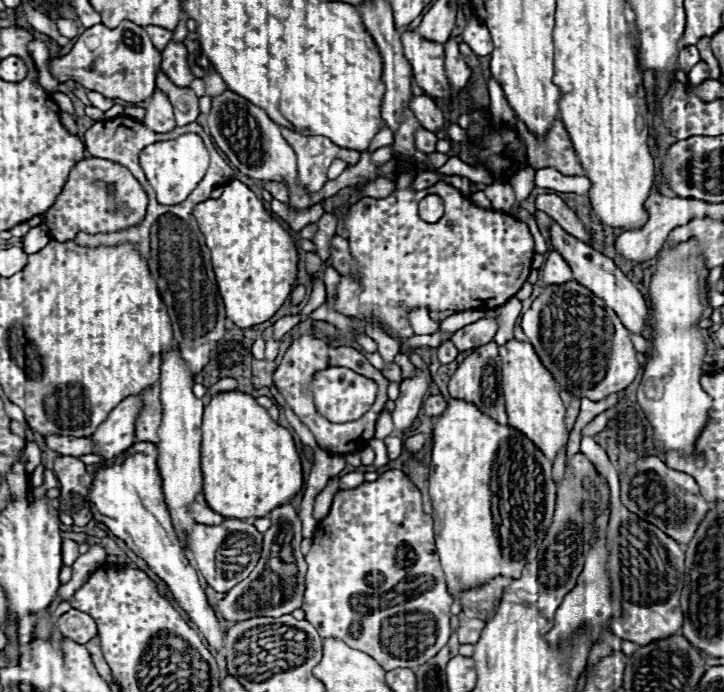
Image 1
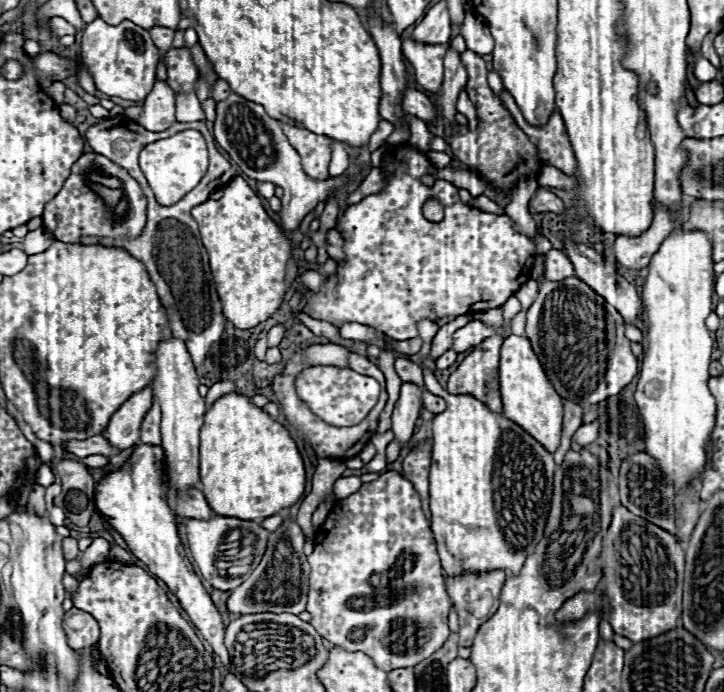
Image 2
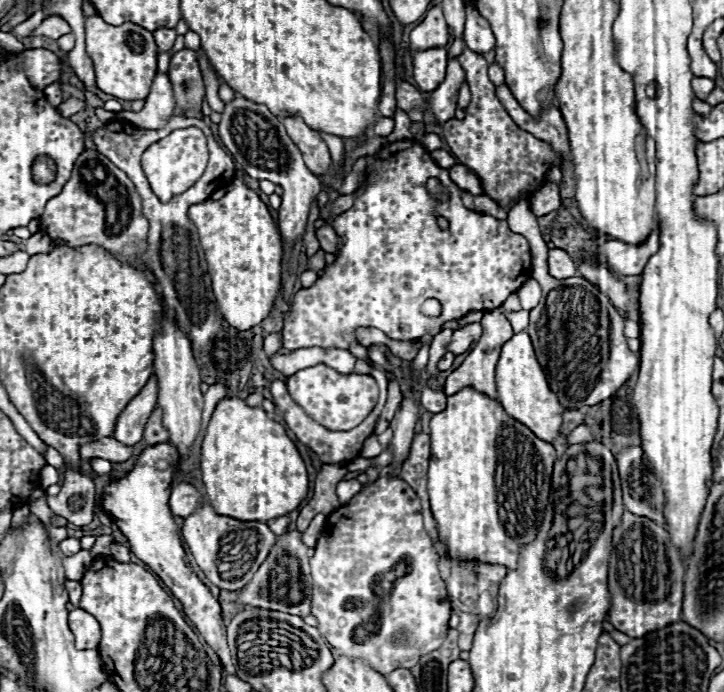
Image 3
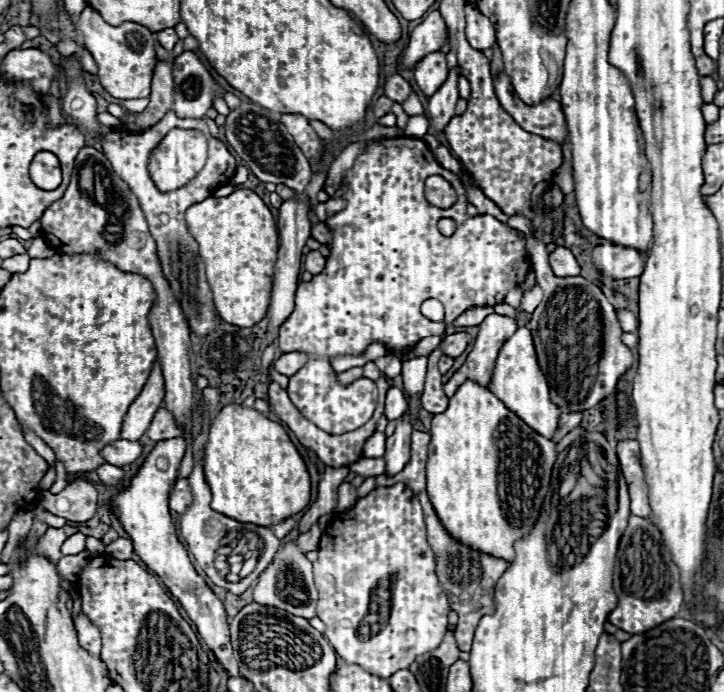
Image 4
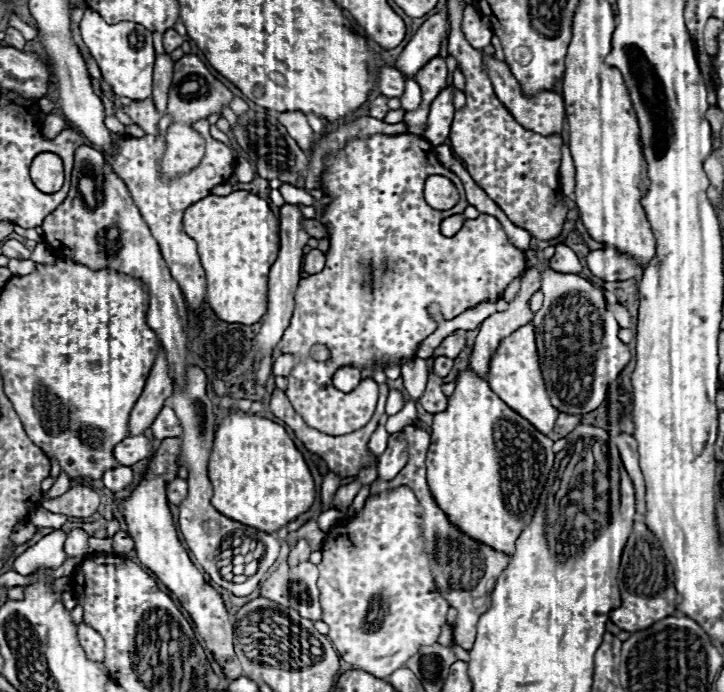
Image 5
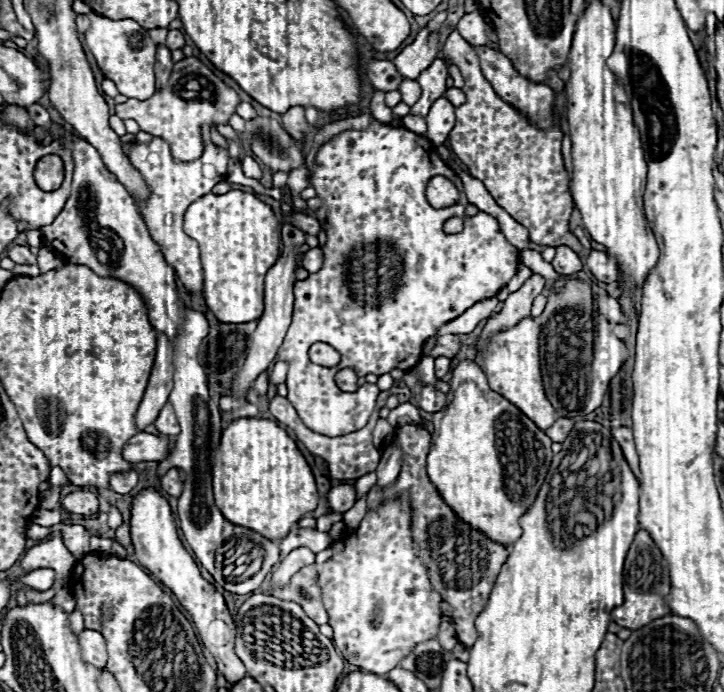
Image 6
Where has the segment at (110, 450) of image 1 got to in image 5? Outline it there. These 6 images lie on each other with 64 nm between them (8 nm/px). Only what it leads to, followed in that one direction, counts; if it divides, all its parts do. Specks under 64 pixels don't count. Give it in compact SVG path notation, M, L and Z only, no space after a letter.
M160 348L158 358L152 366L152 372L146 380L146 388L130 412L130 422L128 422L130 436L142 434L146 428L152 426L152 420L158 416L158 412L162 410L162 406L164 406L166 398L172 394L172 390L174 390L174 386L172 386L172 378L170 378L168 360L164 356L164 348Z

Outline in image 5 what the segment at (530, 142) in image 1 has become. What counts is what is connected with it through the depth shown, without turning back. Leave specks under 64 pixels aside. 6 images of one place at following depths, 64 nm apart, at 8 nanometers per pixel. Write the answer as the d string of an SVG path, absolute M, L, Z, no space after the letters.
M484 54L484 64L488 70L488 76L492 80L496 96L502 100L502 104L512 112L512 116L528 130L538 134L560 134L562 132L562 120L564 120L564 98L552 90L548 92L536 92L536 96L524 96L518 80L512 76L508 64L504 60L494 58L492 54Z

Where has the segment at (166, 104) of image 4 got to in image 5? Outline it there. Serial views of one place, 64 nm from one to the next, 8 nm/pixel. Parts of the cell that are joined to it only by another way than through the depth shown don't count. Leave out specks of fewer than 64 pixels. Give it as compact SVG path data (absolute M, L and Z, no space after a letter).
M162 52L156 56L156 66L154 66L154 92L152 92L152 98L154 98L154 104L158 110L164 110L166 106L166 98L168 98L168 90L170 90L170 84L172 84L172 58Z

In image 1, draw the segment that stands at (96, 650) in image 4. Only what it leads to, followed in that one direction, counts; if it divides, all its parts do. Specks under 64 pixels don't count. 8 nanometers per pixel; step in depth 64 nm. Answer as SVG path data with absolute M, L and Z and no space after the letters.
M76 608L68 610L66 614L62 614L58 618L58 630L62 632L64 638L68 638L76 644L86 644L98 634L98 628L96 628L96 622L92 620L92 616L88 616L86 612L80 612Z

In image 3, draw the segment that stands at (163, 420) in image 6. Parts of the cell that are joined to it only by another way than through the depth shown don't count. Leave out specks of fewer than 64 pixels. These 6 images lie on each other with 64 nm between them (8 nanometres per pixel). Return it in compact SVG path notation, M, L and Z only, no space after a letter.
M156 408L150 416L150 420L146 422L146 428L144 428L144 440L148 446L154 446L154 444L160 444L160 442L166 442L168 440L168 430L164 428L164 422L162 422L162 410Z

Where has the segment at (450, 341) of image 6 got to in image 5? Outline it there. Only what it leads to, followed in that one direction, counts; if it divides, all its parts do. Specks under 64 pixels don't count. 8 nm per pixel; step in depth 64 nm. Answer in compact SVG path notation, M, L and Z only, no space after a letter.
M450 334L442 340L442 344L434 350L434 356L448 356L448 358L456 358L462 348L466 344L466 338L464 336L458 336L458 334Z

